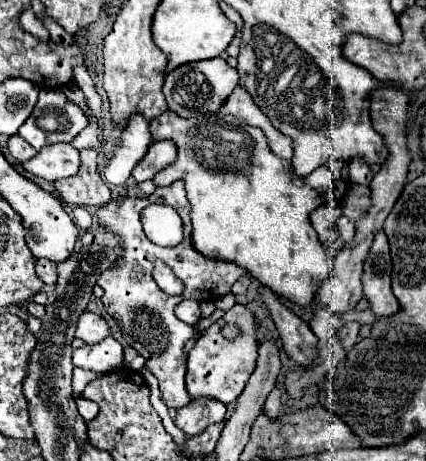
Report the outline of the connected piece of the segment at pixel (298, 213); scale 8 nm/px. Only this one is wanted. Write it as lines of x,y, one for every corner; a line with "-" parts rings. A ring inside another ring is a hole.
236,86
220,110
196,118
180,118
176,112
166,110
162,116
150,122
154,140
172,140
178,148
176,160
154,176
154,184
168,186
176,180
186,182
192,218
192,244
200,254
214,260
234,262
252,274
262,286
270,288
276,296
282,296
298,306
308,306
314,300
320,284
330,276
334,262
330,252
320,244
308,218
310,212
322,204
322,192
318,188
310,188
306,184
296,186
292,182
290,162
280,160
280,156
272,152
272,142
268,136
260,132
262,124
270,124
270,120
242,86

